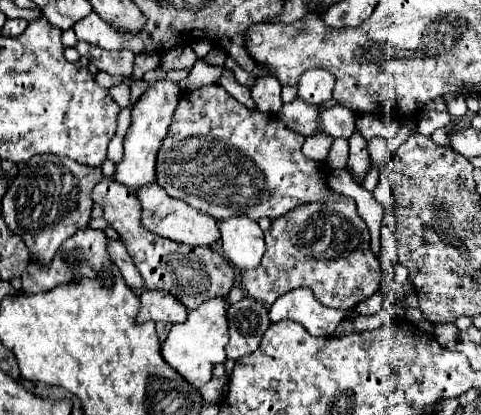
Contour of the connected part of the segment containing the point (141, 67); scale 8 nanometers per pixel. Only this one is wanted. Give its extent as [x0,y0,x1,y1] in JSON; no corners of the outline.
[132,53,158,81]

